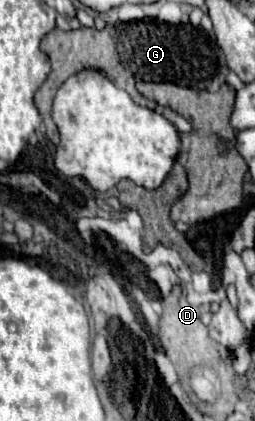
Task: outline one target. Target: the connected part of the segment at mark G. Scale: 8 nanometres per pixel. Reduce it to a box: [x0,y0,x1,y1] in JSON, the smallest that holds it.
[35,18,219,144]

